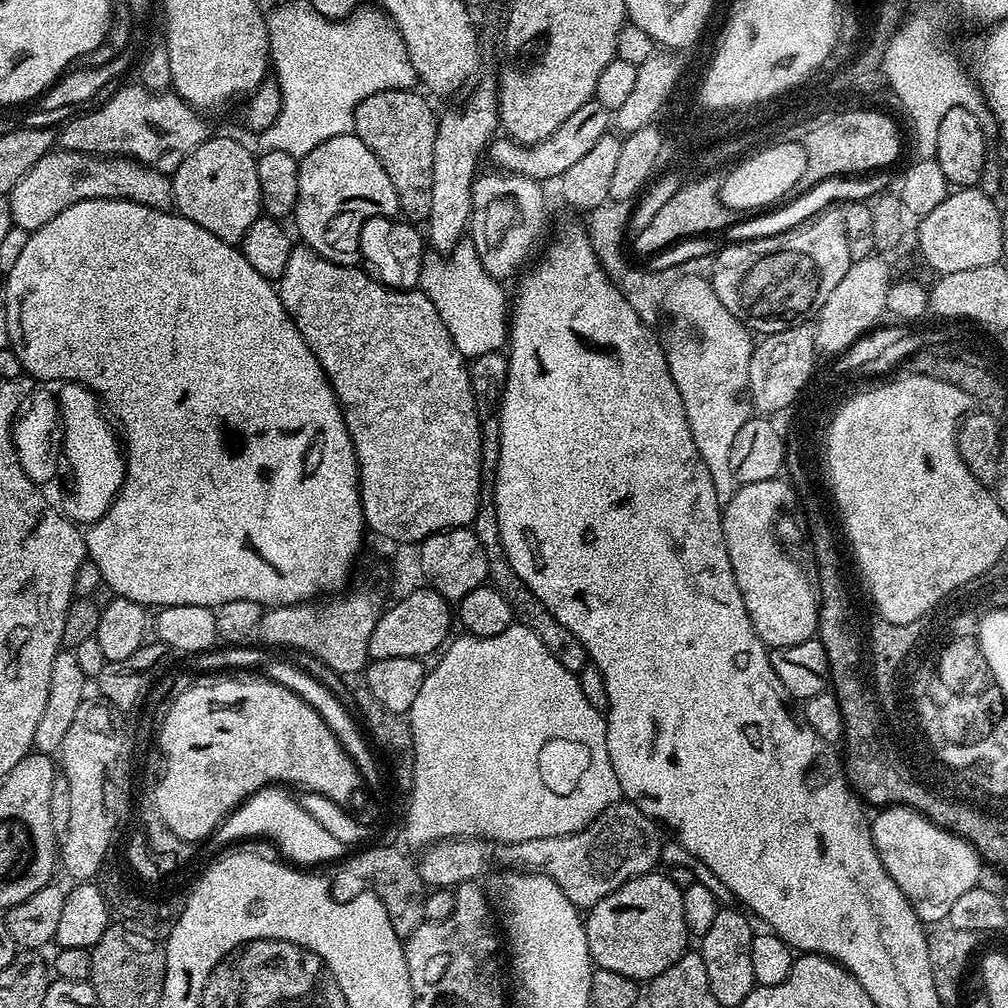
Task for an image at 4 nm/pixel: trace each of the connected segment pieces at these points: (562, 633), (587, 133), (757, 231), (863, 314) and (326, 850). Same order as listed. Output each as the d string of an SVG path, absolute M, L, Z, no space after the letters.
M484 494L480 497L474 531L478 542L482 542L482 546L486 550L488 580L491 587L498 589L511 602L513 617L530 630L534 630L534 634L538 634L538 638L542 638L546 650L550 650L550 654L554 654L554 658L558 658L558 662L562 662L562 666L566 666L566 670L579 674L590 663L588 651L582 646L582 642L578 642L578 638L574 638L574 634L570 634L570 630L566 630L566 626L562 626L562 622L558 622L554 618L554 614L550 614L546 610L546 606L542 606L542 602L538 602L538 598L534 598L534 594L524 585L522 578L518 578L518 574L514 574L504 553L504 547L500 544L496 508L492 505L491 495Z
M593 98L587 100L582 106L578 106L578 110L574 110L574 114L570 114L570 118L566 118L566 122L562 122L562 126L558 126L558 130L554 130L554 134L550 134L550 138L534 145L517 144L511 138L503 138L504 140L496 138L488 145L486 156L487 159L492 159L492 164L496 167L493 169L499 170L501 173L525 176L541 182L555 181L562 174L566 174L566 170L570 170L570 166L574 166L574 162L581 160L589 150L594 150L598 138L607 135L609 130L609 109L602 107Z
M877 170L871 174L853 174L851 176L826 178L822 182L818 182L818 186L793 195L787 202L781 203L771 210L764 210L759 214L752 214L747 218L737 219L740 221L732 228L731 239L739 242L741 240L757 240L758 238L766 238L774 234L782 234L794 226L798 226L803 220L809 220L810 217L817 216L826 208L843 206L853 200L871 201L887 189L884 187L888 184L888 174L887 171Z
M873 254L865 260L853 262L850 270L846 270L846 278L834 286L830 298L820 307L814 317L816 329L816 347L821 353L834 352L841 354L860 336L872 331L881 323L880 315L886 312L886 290L890 283L888 268L880 260L879 255Z
M269 786L249 796L239 808L231 813L234 820L233 835L265 836L280 847L279 855L285 861L296 866L316 866L312 864L328 864L346 852L342 842L338 842L321 825L303 809L301 801L295 796L287 796L280 786Z

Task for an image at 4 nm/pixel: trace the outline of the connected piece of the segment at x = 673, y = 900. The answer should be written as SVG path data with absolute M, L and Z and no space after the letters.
M660 870L642 874L606 894L602 902L587 909L584 929L593 965L614 970L614 974L626 974L626 978L637 982L651 982L658 974L662 974L662 970L670 970L670 966L678 962L678 958L682 958L690 948L690 933L686 917L682 914L682 890L674 886L672 879Z

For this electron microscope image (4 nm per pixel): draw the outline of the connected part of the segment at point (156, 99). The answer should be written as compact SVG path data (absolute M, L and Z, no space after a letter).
M133 82L120 88L101 108L76 116L64 129L59 129L58 144L66 152L87 152L135 160L156 172L171 174L182 166L190 152L208 139L210 129L201 113L175 92L150 92Z

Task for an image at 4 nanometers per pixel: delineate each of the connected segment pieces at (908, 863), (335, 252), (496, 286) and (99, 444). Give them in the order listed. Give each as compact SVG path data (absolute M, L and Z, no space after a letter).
M888 806L870 820L872 841L882 858L882 866L894 878L898 890L906 894L910 906L926 926L947 921L950 906L966 890L977 887L982 857L968 841L939 828L920 812L903 806Z
M355 134L330 138L322 142L310 154L299 161L298 196L294 211L296 228L307 247L312 248L319 256L324 256L335 264L356 266L361 263L360 231L370 218L379 216L395 217L400 212L398 193L395 192L386 170L382 170L382 162L370 154L366 142L362 142Z
M461 238L447 258L429 255L424 261L424 269L420 271L418 288L427 294L430 302L434 302L438 318L442 318L454 346L465 358L498 352L507 345L509 293L504 293L505 285L501 281L486 274L471 239Z
M71 382L61 384L64 392L64 424L68 424L68 460L72 460L72 472L76 476L76 484L66 490L69 520L80 526L87 526L102 518L106 510L120 493L120 456L116 456L116 440L112 440L112 432L104 428L104 420L96 416L96 404L92 404L92 396L84 392L84 384Z

